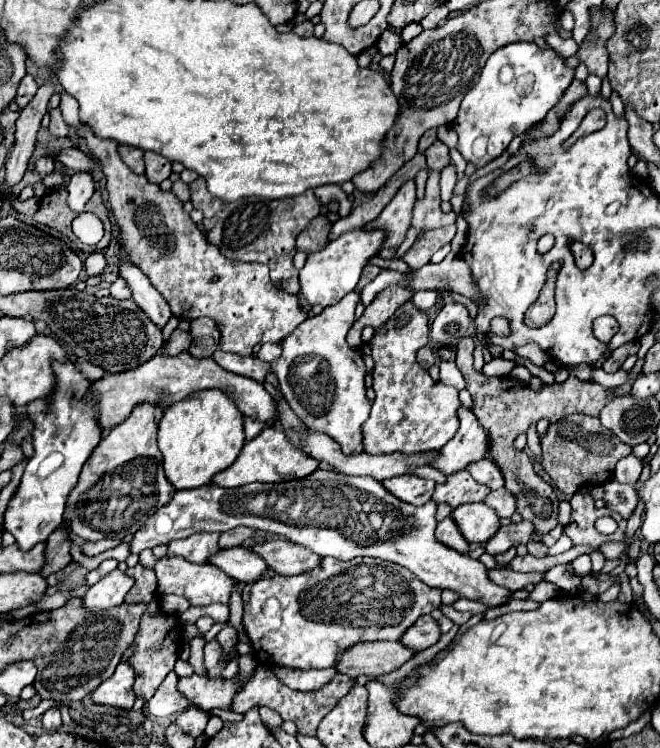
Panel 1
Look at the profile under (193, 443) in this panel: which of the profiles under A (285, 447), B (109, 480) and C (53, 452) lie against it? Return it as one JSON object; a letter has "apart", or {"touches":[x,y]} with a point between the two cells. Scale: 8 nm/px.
{"A":{"touches":[230,465]},"B":{"touches":[160,451]},"C":"apart"}

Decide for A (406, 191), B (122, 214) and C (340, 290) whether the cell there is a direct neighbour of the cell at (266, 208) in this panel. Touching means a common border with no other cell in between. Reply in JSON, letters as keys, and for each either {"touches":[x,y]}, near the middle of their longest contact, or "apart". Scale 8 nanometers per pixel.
{"A":"apart","B":{"touches":[259,263]},"C":{"touches":[299,281]}}

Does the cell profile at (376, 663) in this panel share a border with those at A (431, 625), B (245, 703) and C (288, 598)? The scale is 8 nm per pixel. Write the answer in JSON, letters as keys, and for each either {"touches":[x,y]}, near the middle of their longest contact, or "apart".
{"A":{"touches":[407,647]},"B":{"touches":[346,675]},"C":{"touches":[362,642]}}

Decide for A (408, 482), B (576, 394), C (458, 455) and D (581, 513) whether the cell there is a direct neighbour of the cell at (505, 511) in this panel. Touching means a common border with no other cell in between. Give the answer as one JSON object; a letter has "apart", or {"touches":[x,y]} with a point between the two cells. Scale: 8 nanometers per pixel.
{"A":"apart","B":{"touches":[511,495]},"C":"apart","D":"apart"}

